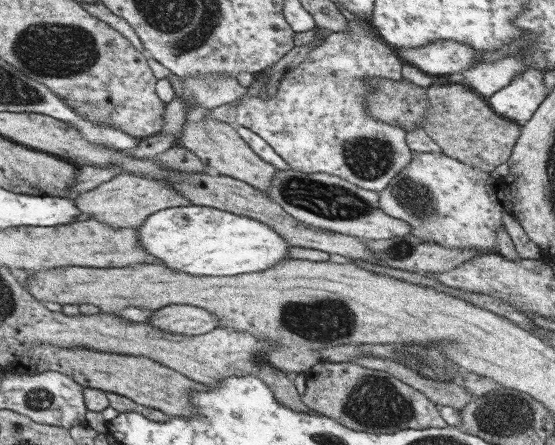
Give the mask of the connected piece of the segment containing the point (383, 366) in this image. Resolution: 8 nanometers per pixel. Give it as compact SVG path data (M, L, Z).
M361 358L361 360L353 360L353 364L359 364L367 370L379 370L379 372L387 372L391 376L395 376L397 380L401 380L403 384L419 390L427 400L431 400L437 406L449 406L449 408L463 408L465 404L469 404L475 396L469 396L463 386L459 382L441 382L441 380L429 380L423 378L419 372L413 372L411 368L393 362L393 360L381 360L381 358Z

